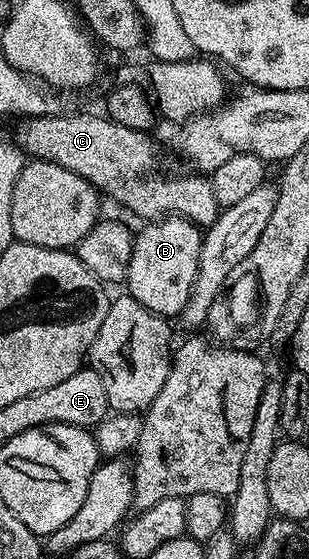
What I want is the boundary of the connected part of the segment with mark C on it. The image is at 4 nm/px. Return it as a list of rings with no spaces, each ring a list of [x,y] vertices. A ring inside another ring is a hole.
[[[45,114],[39,118],[19,121],[16,145],[23,155],[34,160],[60,164],[76,176],[84,176],[103,195],[115,198],[126,210],[141,220],[157,220],[171,214],[187,218],[199,228],[211,226],[217,220],[220,207],[212,196],[209,177],[198,172],[161,174],[156,170],[158,146],[144,130],[124,128],[98,114]]]

